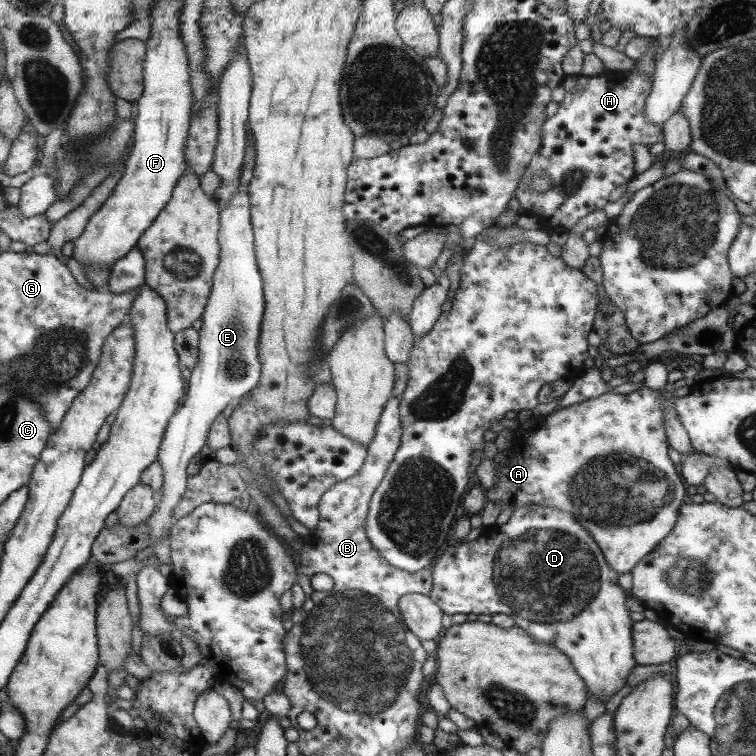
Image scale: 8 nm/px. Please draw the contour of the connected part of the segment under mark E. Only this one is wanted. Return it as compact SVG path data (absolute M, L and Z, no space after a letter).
M238 187L230 201L220 207L218 235L220 262L212 278L212 290L200 318L198 330L198 357L190 368L188 396L184 405L173 413L161 440L156 461L163 470L161 492L157 496L154 514L147 518L151 529L152 546L171 528L173 508L187 486L185 469L191 456L207 444L207 430L213 419L231 402L255 388L260 380L260 364L257 360L257 344L260 338L260 322L264 314L263 279L256 265L255 236L252 234L251 210L245 188Z

